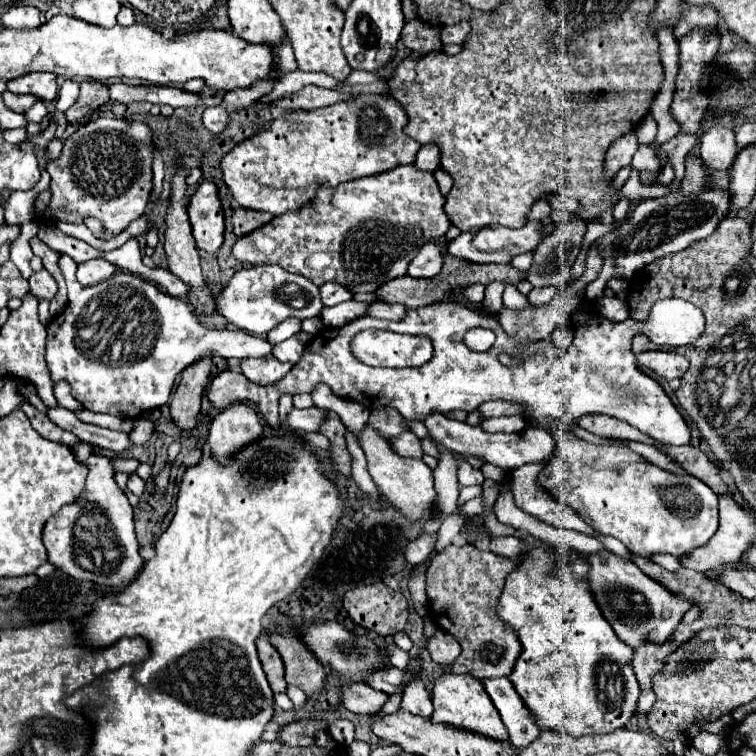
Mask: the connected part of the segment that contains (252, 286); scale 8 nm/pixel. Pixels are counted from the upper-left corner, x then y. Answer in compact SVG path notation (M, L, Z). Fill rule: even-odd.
M250 266L238 270L232 280L214 296L216 312L230 324L250 334L268 334L282 320L296 316L300 320L320 316L320 290L308 278L286 272L280 266ZM294 300L302 300L302 308L294 308Z

